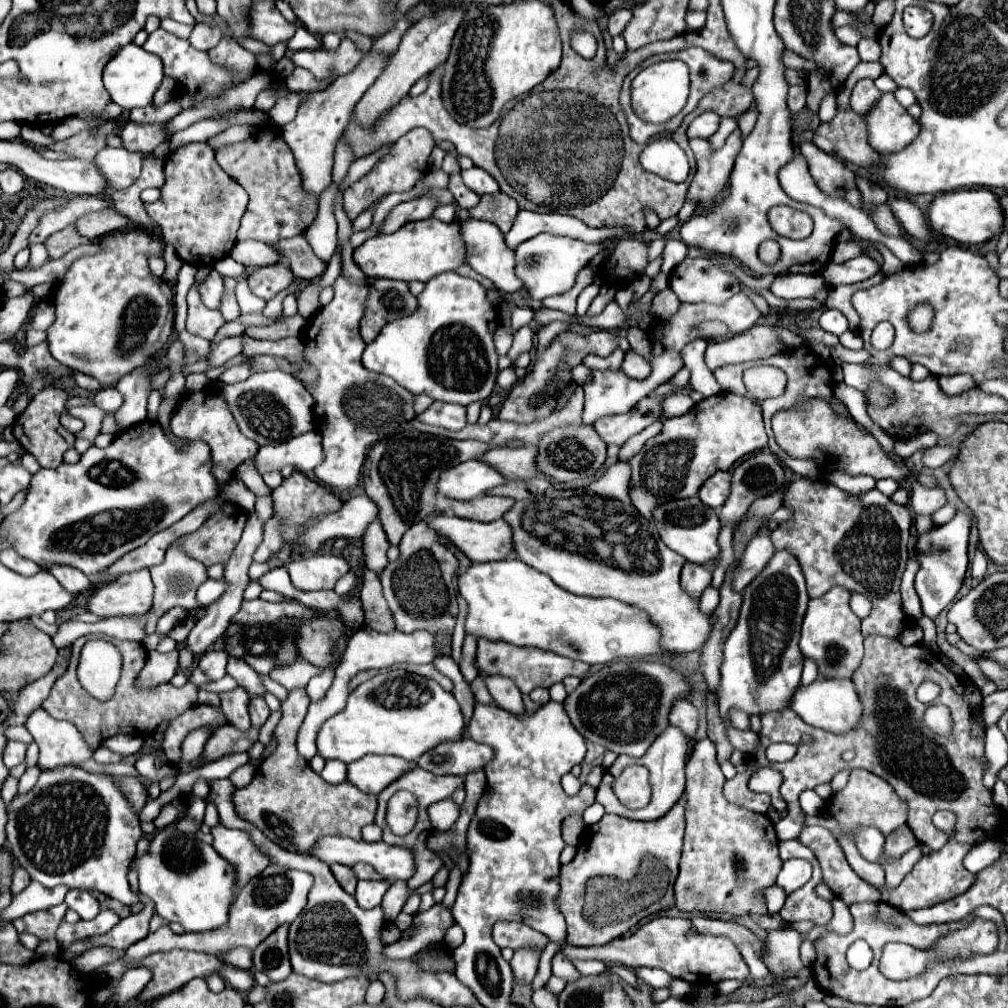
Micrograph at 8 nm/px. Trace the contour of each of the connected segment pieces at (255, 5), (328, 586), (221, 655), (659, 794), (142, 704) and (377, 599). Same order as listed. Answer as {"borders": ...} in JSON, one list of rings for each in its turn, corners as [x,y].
{"borders":[[[[251,2],[247,10],[249,36],[267,46],[273,46],[281,40],[289,40],[295,34],[295,24],[289,24],[273,2]]],[[[311,556],[295,560],[287,566],[293,586],[297,590],[333,590],[337,580],[349,572],[349,564],[341,556]]],[[[211,650],[205,652],[201,656],[201,660],[197,662],[197,666],[211,678],[211,680],[219,680],[225,676],[225,666],[227,666],[227,654],[223,650]]],[[[669,726],[655,742],[653,746],[645,752],[645,756],[641,758],[629,758],[629,756],[619,756],[615,762],[633,762],[633,764],[643,764],[649,768],[651,772],[651,788],[653,788],[653,798],[649,802],[647,808],[643,810],[629,810],[629,808],[623,808],[623,804],[617,800],[617,796],[611,792],[611,782],[617,780],[617,772],[613,772],[613,766],[605,772],[603,776],[603,782],[597,790],[597,798],[599,804],[605,808],[607,814],[617,814],[617,816],[623,816],[623,818],[629,818],[629,820],[657,820],[661,818],[683,794],[685,790],[685,760],[687,760],[687,754],[689,754],[689,740],[683,736],[683,732],[675,726]]],[[[87,634],[87,636],[81,636],[81,638],[77,638],[77,640],[73,642],[73,652],[71,652],[69,668],[67,668],[65,676],[59,678],[59,680],[53,684],[53,690],[51,690],[49,698],[43,702],[43,708],[45,708],[53,718],[57,718],[57,720],[69,720],[71,724],[75,724],[77,730],[79,730],[79,732],[85,736],[85,740],[89,742],[89,746],[97,748],[99,744],[103,744],[103,740],[107,740],[107,738],[111,738],[111,736],[115,736],[115,734],[137,734],[137,736],[141,736],[147,728],[149,728],[149,730],[155,730],[159,722],[163,722],[163,720],[173,720],[173,718],[177,718],[179,714],[183,714],[187,708],[191,708],[191,706],[197,704],[197,686],[195,686],[193,682],[187,682],[187,684],[181,686],[181,688],[175,688],[173,684],[161,684],[161,686],[153,686],[153,688],[141,688],[141,686],[137,684],[137,676],[139,676],[139,672],[143,670],[143,666],[145,666],[145,662],[147,662],[147,650],[143,648],[143,644],[139,644],[139,642],[125,642],[125,640],[117,640],[117,638],[109,638],[109,636],[105,636],[105,638],[111,640],[111,642],[121,650],[121,654],[123,654],[123,676],[121,676],[121,682],[119,682],[119,686],[117,686],[115,696],[113,696],[109,702],[93,700],[93,698],[81,688],[81,684],[79,684],[79,680],[77,680],[75,668],[77,668],[79,652],[81,652],[81,648],[83,648],[83,644],[85,644],[87,640],[93,640],[93,636]]],[[[363,570],[361,576],[361,604],[365,610],[365,624],[377,632],[393,632],[395,622],[391,618],[391,612],[387,608],[387,602],[381,592],[381,582],[375,572]]]]}

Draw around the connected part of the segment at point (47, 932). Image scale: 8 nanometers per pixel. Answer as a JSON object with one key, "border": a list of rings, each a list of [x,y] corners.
{"border":[[[57,904],[49,910],[39,910],[25,914],[23,918],[13,920],[13,926],[17,932],[29,932],[37,938],[41,938],[41,946],[37,946],[37,956],[39,958],[53,958],[59,954],[59,946],[55,940],[55,930],[59,922],[63,920],[67,912],[65,904]]]}

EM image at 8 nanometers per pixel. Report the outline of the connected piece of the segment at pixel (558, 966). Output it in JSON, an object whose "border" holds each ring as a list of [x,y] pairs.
{"border":[[[562,947],[556,952],[552,959],[552,973],[555,974],[555,976],[565,978],[567,982],[573,982],[575,978],[579,978],[579,972],[573,968],[571,961],[564,957]]]}

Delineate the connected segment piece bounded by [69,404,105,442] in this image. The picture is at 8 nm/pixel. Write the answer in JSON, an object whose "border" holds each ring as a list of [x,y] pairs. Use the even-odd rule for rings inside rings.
{"border":[[[87,404],[87,406],[69,408],[69,414],[75,416],[75,418],[81,418],[85,422],[85,428],[77,436],[83,436],[83,438],[93,442],[93,438],[99,434],[99,426],[101,426],[101,420],[103,420],[105,412],[101,412],[95,404]]]}

